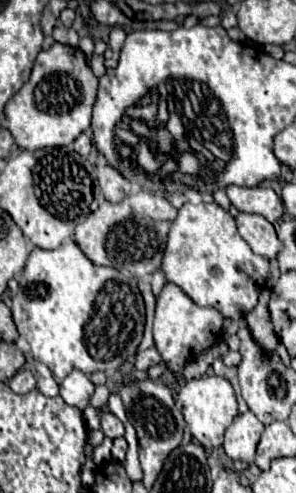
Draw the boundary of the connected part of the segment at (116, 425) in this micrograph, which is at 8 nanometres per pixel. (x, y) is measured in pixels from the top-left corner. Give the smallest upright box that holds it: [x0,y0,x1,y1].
[100,413,124,439]

